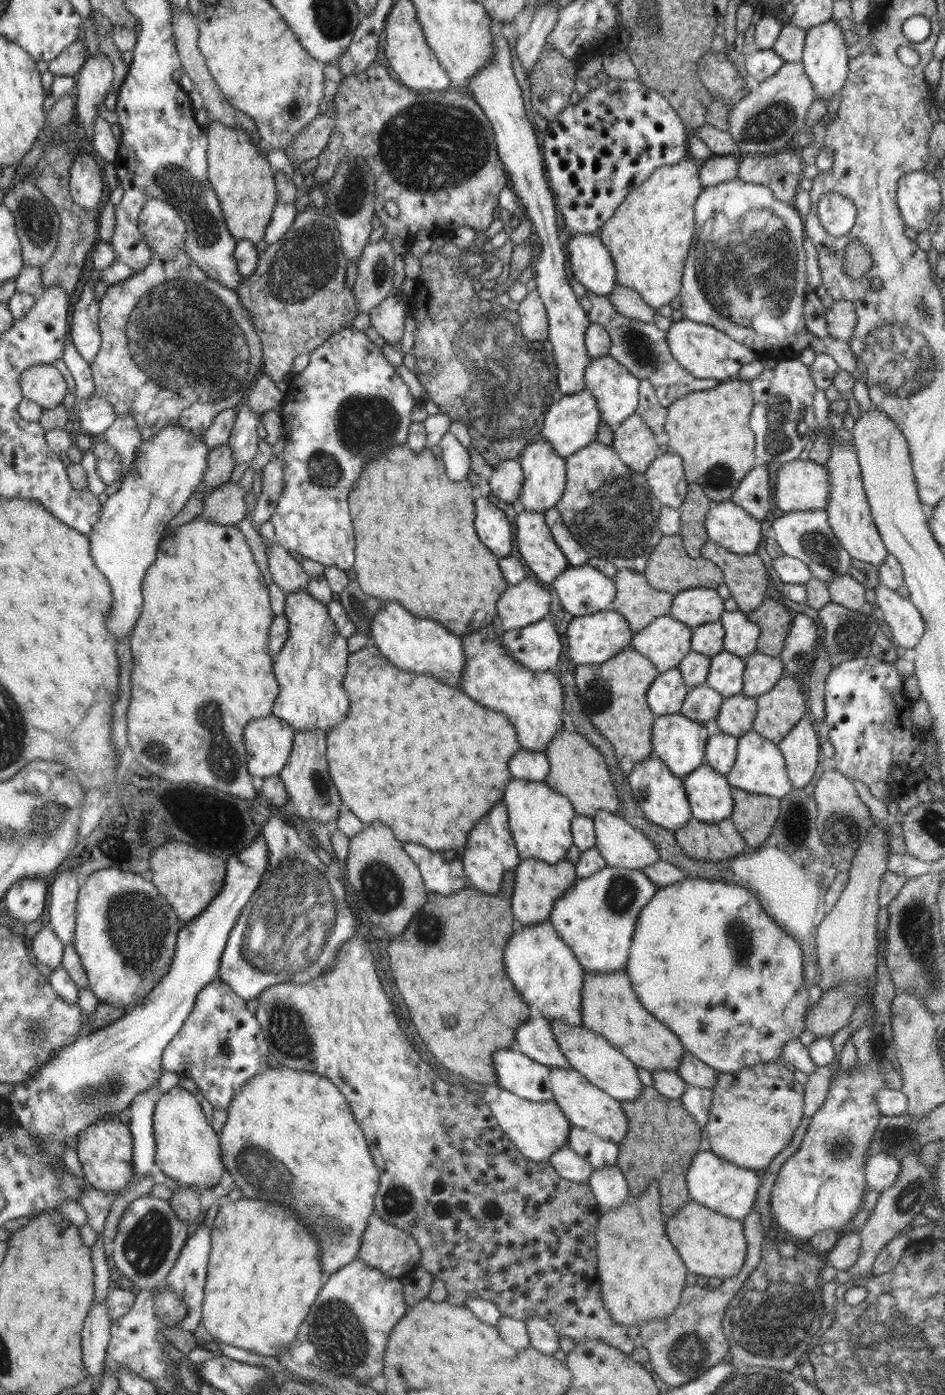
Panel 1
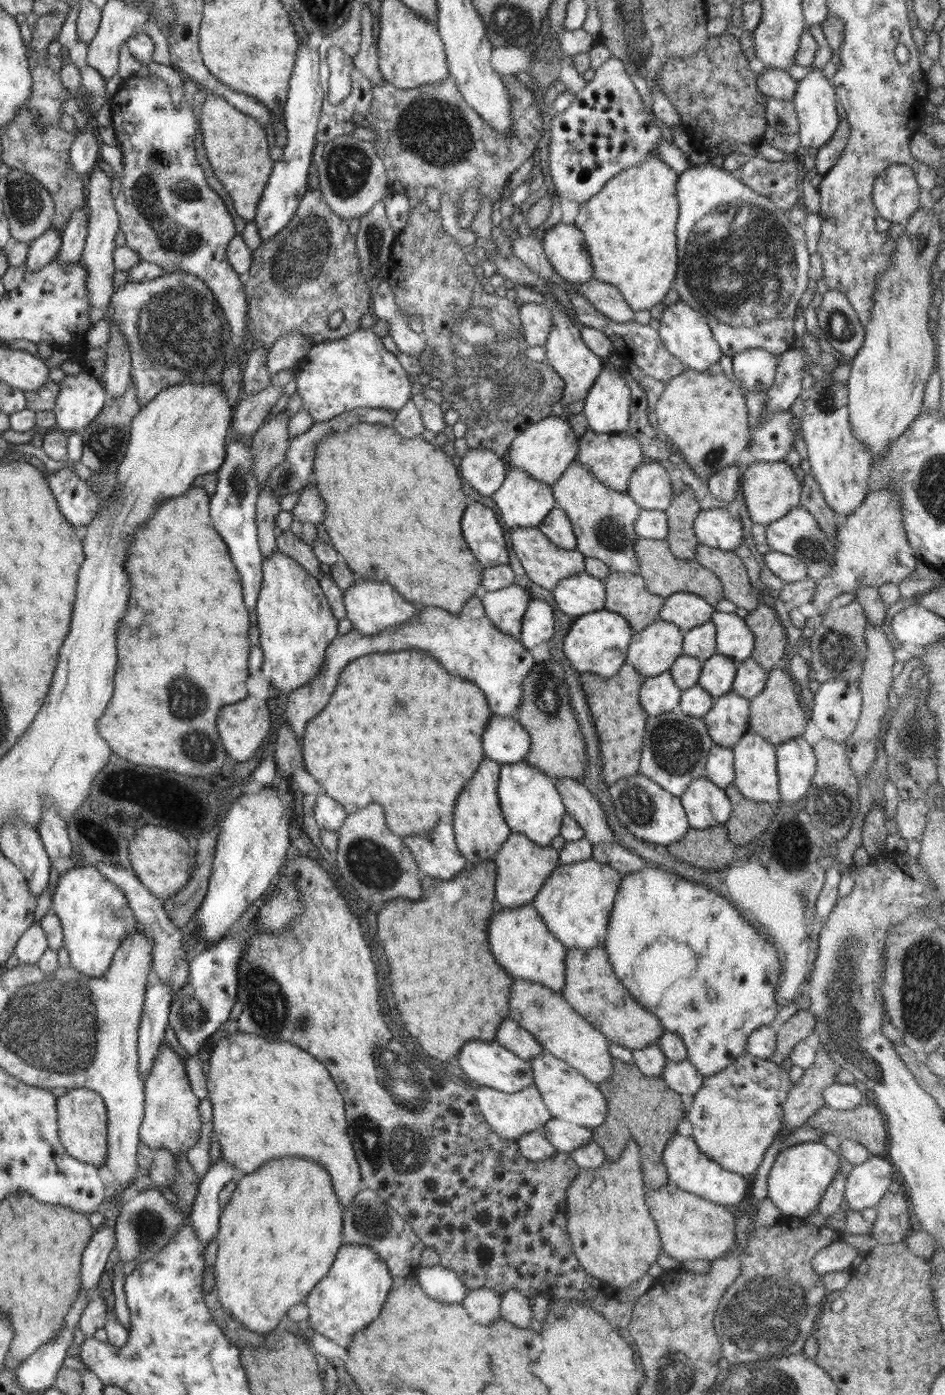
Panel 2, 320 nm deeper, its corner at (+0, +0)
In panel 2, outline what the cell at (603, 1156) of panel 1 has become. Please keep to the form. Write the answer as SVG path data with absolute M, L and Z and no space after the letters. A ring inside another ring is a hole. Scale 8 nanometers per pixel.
M554 1117L548 1120L538 1131L549 1140L550 1144L553 1144L558 1153L570 1154L577 1148L593 1141L590 1128L584 1128L578 1124L572 1124Z

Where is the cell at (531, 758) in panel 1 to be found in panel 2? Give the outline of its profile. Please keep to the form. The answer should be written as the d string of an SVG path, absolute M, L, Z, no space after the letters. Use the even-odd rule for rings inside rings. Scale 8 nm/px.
M492 714L482 736L482 744L486 757L508 764L524 761L531 742L528 731L516 718Z

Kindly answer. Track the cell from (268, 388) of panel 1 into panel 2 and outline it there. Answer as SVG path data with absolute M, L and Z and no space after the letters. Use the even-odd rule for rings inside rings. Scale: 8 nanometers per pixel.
M286 333L267 352L267 367L272 378L285 368L298 367L299 362L311 349L313 342L300 333Z

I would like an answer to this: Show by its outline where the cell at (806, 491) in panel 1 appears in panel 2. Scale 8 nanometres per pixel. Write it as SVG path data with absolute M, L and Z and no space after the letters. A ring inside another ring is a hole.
M757 462L749 465L740 480L740 497L744 499L750 518L756 524L770 524L800 504L802 484L794 469L782 462Z

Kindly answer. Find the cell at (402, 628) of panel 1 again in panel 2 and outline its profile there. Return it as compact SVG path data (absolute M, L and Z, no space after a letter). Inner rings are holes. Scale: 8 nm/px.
M358 575L356 580L343 592L343 603L346 609L345 618L352 622L354 628L365 635L376 635L388 627L398 626L413 619L419 609L408 602L387 582L364 579Z

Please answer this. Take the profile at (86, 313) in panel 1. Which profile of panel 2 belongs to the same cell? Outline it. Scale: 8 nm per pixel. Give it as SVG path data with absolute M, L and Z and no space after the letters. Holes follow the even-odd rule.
M94 168L89 174L88 180L88 198L86 198L86 208L88 208L88 234L85 240L85 247L81 262L87 268L87 291L89 292L89 317L91 318L91 328L99 320L105 318L108 312L108 305L111 296L114 294L112 288L112 276L116 272L114 266L113 254L115 249L114 236L119 230L119 214L114 208L112 199L111 178L108 177L102 168Z

